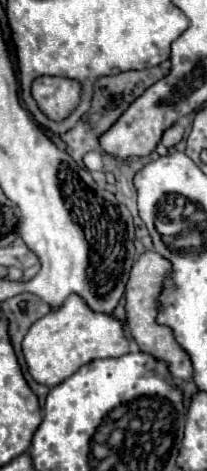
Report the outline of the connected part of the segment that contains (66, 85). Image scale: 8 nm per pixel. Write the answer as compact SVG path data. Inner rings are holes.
M41 76L31 86L39 110L55 122L63 122L81 102L81 84L69 78Z

